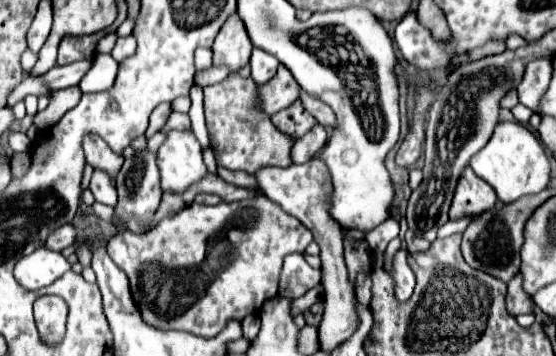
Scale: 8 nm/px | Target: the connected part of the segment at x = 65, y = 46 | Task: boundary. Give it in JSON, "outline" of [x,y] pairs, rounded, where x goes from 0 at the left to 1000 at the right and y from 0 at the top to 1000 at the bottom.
{"outline":[[[178,90],[164,96],[164,101],[121,101],[117,112],[110,112],[106,124],[106,169],[103,180],[124,180],[135,169],[149,169],[149,163],[167,163],[171,157],[171,124],[178,112]]]}

